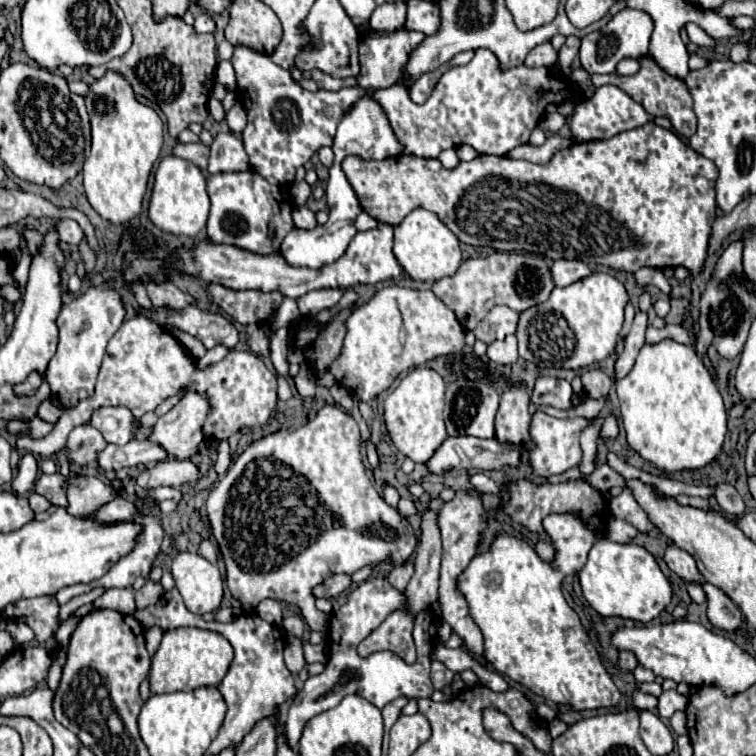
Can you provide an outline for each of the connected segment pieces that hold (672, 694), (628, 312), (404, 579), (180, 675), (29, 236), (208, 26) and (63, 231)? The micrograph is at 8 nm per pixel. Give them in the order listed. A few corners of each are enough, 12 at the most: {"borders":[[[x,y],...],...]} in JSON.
{"borders":[[[677,690],[659,696],[659,716],[671,718],[685,710],[687,696]],[[629,301],[625,307],[625,321],[619,341],[630,331],[636,310]],[[411,564],[393,568],[387,580],[395,590],[403,592],[411,574]],[[201,628],[167,630],[151,694],[217,686],[231,644]],[[23,228],[23,240],[31,256],[39,254],[43,234]],[[206,11],[199,14],[193,27],[202,34],[214,32],[216,24]],[[57,220],[59,240],[77,246],[83,230],[75,220]]]}

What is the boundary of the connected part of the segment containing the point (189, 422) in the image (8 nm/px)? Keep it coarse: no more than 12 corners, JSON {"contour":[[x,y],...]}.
{"contour":[[185,394],[151,428],[167,456],[191,458],[203,442],[207,400]]}

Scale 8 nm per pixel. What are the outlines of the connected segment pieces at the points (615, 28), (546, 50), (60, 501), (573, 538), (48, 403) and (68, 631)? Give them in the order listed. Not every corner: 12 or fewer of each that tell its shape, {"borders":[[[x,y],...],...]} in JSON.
{"borders":[[[625,8],[581,40],[587,74],[647,56],[653,22]],[[551,42],[535,46],[527,54],[527,68],[551,68],[557,52]],[[41,474],[35,492],[67,506],[69,476]],[[544,523],[543,562],[500,533],[457,590],[499,674],[567,708],[617,706],[561,594],[601,536]],[[43,400],[37,416],[49,424],[59,420],[63,412],[53,400]],[[63,622],[55,634],[61,646],[67,646],[77,622]]]}

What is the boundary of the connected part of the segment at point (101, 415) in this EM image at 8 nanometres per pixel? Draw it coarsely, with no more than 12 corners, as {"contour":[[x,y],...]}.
{"contour":[[123,406],[99,408],[91,422],[107,442],[135,438],[133,414]]}

